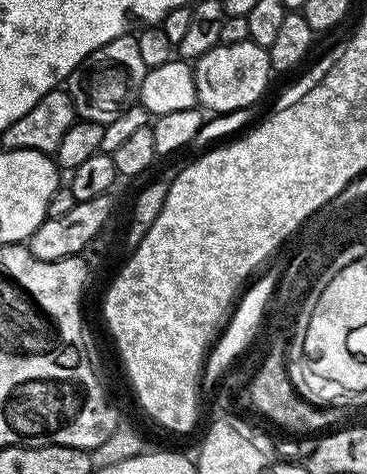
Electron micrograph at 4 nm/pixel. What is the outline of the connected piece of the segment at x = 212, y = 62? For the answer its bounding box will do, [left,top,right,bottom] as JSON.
[193,41,273,113]

